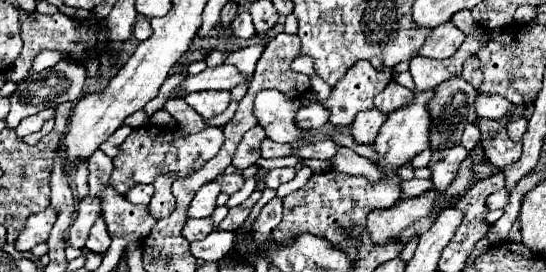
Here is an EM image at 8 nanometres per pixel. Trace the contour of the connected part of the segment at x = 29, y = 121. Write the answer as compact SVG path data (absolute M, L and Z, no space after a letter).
M44 109L40 113L30 115L24 121L20 121L20 125L16 127L16 135L24 137L28 133L34 133L38 127L42 127L46 119L52 119L52 117L54 117L54 109Z

